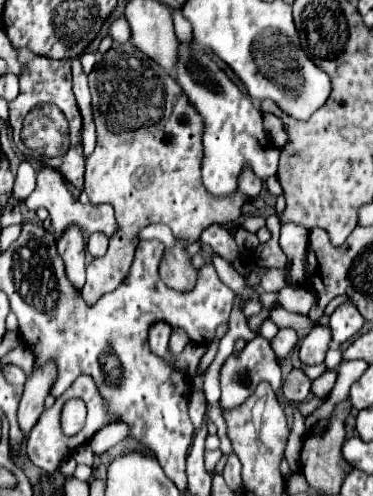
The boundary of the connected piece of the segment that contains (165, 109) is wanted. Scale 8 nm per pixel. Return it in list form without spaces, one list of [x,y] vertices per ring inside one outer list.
[[[133,43],[113,45],[103,59],[89,73],[89,89],[93,95],[93,115],[97,125],[97,147],[87,159],[85,171],[85,193],[93,205],[109,203],[115,209],[115,219],[119,223],[117,235],[109,241],[109,251],[103,257],[93,259],[87,265],[87,283],[81,291],[87,305],[93,305],[103,293],[115,291],[129,267],[133,263],[133,251],[137,247],[137,233],[151,223],[165,223],[171,227],[175,237],[175,247],[171,247],[161,259],[161,279],[167,287],[175,291],[191,291],[197,283],[197,269],[187,255],[187,247],[199,241],[201,233],[215,225],[227,225],[241,217],[241,207],[245,201],[253,201],[263,187],[263,181],[253,173],[251,167],[245,167],[237,177],[237,191],[229,195],[215,197],[211,195],[201,179],[201,159],[203,159],[203,117],[187,101],[185,93],[177,81],[153,59],[141,53]]]

